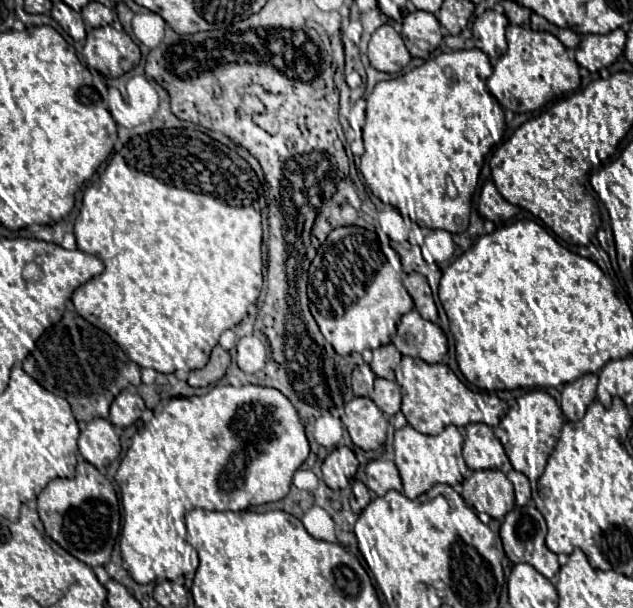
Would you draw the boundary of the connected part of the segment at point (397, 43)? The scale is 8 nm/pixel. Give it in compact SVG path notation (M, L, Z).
M383 24L373 32L369 40L367 56L373 68L389 74L397 74L411 60L411 54L403 38L389 24Z

